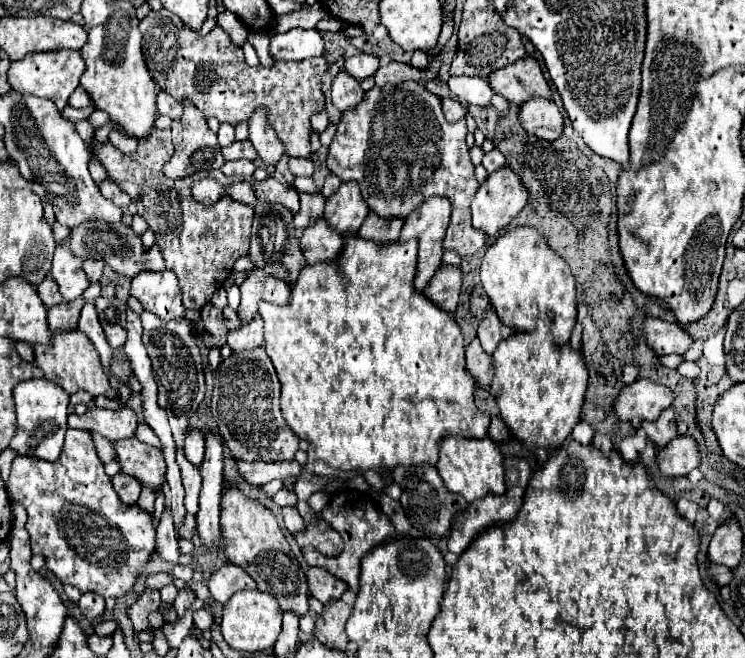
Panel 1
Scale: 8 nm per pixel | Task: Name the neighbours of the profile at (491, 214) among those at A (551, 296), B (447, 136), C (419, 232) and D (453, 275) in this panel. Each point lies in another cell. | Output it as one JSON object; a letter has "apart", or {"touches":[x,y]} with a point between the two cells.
{"A":{"touches":[500,231]},"B":{"touches":[470,215]},"C":"apart","D":"apart"}

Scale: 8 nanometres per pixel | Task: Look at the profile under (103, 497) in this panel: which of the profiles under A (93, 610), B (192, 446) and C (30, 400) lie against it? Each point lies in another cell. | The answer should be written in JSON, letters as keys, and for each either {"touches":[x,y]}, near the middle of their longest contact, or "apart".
{"A":{"touches":[95,593]},"B":"apart","C":{"touches":[44,459]}}

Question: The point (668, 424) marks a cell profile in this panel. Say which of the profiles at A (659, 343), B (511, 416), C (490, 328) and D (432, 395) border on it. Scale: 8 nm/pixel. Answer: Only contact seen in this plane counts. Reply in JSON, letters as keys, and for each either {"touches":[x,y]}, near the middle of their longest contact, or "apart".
{"A":"apart","B":"apart","C":"apart","D":"apart"}

